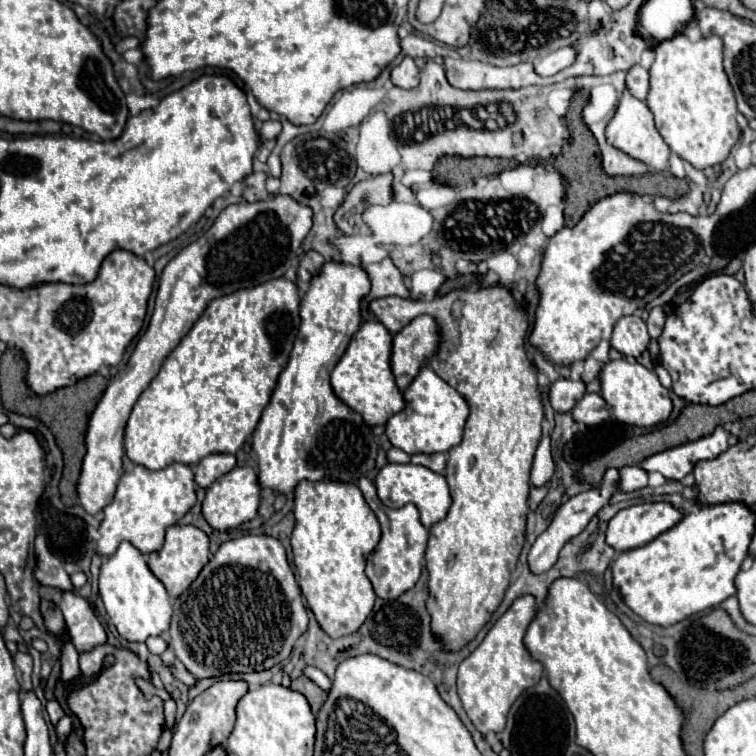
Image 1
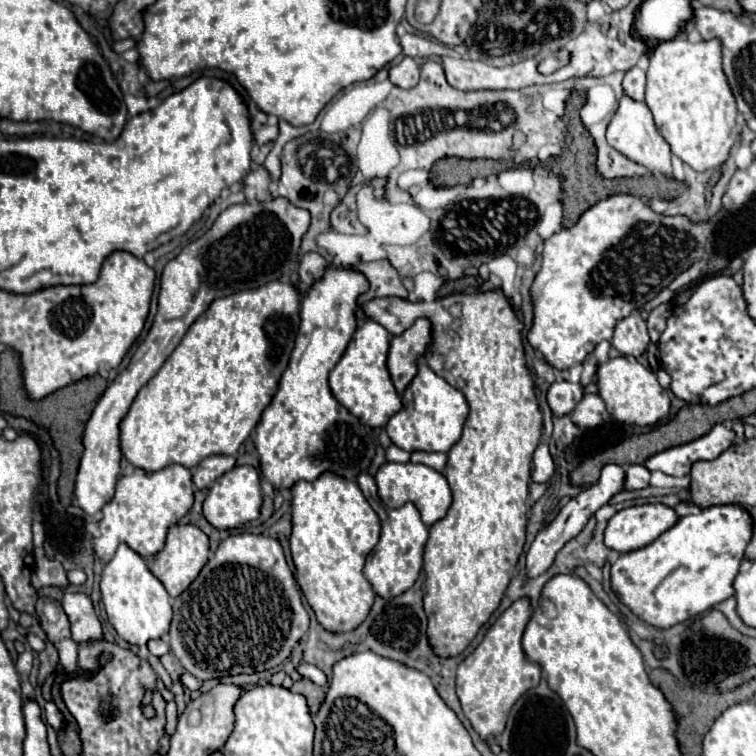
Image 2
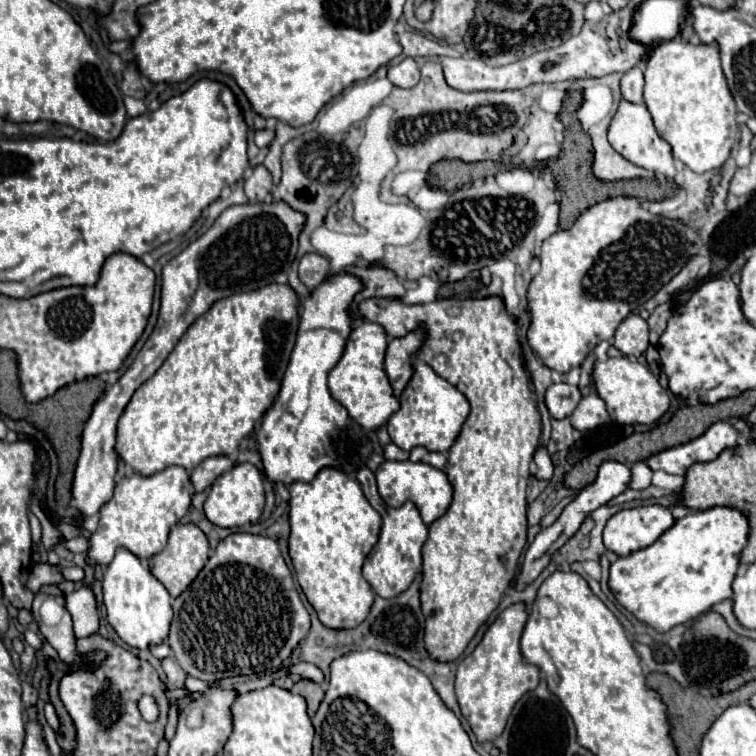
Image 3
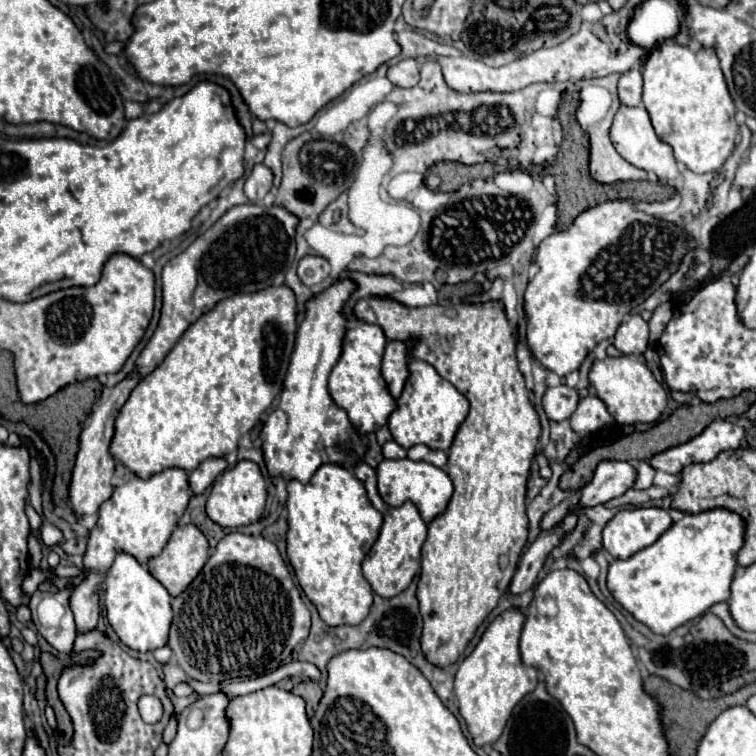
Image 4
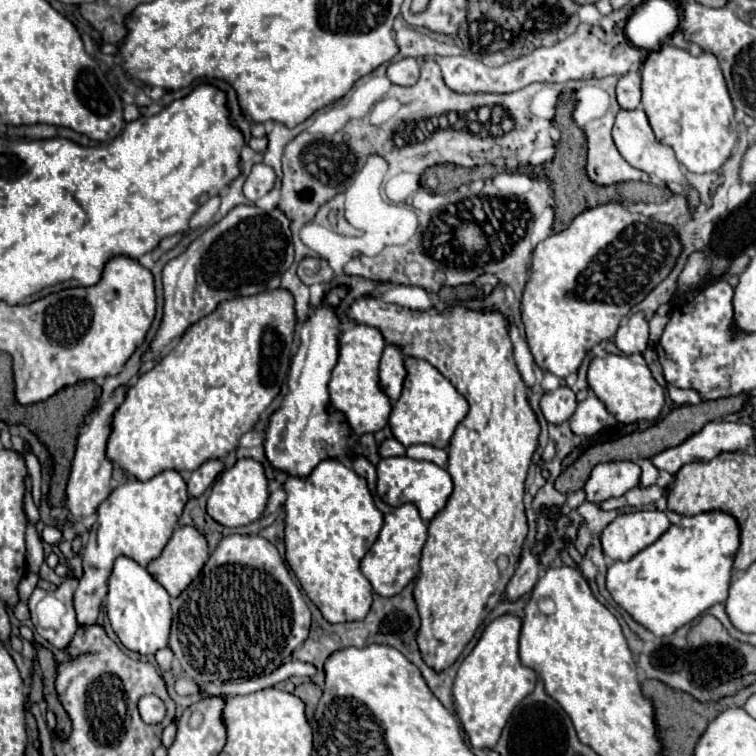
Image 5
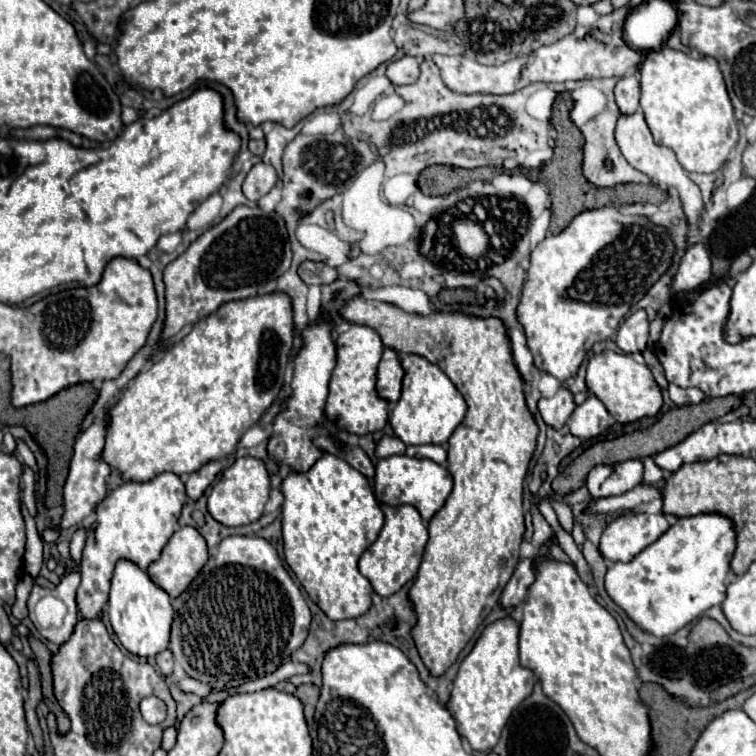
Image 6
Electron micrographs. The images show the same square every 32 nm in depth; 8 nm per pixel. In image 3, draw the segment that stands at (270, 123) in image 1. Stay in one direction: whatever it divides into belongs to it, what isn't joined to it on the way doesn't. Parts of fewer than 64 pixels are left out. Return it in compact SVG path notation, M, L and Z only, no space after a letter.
M262 128L262 130L254 132L254 142L256 142L258 148L268 146L274 138L276 138L276 130L272 130L272 128Z

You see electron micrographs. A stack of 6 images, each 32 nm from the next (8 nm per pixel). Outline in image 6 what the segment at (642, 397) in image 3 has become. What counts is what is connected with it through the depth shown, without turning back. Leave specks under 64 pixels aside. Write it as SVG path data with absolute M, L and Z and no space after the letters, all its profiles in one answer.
M610 350L604 354L594 354L588 362L586 384L588 390L592 390L592 394L602 400L602 404L608 408L614 420L622 424L636 422L640 418L654 418L664 402L662 388L656 384L648 366L638 364L631 354L618 354Z

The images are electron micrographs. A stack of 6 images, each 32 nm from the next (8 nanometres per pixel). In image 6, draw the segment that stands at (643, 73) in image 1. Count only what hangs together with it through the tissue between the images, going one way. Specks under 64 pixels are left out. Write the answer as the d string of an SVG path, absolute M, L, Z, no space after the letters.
M634 74L622 76L616 84L614 94L622 114L632 114L640 108L640 80Z

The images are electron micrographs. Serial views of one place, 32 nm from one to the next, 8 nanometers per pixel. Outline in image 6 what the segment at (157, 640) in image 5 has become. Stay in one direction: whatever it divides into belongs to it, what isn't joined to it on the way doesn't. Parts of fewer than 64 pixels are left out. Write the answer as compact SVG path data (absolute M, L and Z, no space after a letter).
M118 560L112 576L110 598L108 598L110 624L126 650L138 656L156 656L168 648L170 624L174 618L170 596L152 582L152 578L130 560Z

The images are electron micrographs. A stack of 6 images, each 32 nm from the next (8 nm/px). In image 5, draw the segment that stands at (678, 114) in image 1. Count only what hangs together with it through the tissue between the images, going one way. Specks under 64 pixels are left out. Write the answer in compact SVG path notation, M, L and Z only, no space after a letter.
M666 40L660 46L660 50L648 54L640 74L642 74L642 106L648 114L650 126L658 142L668 144L676 152L678 162L684 164L690 172L704 174L718 170L732 154L732 148L738 140L738 122L734 120L734 104L728 94L716 56L712 52L700 52L698 56L692 56L688 50L676 48L670 40Z

